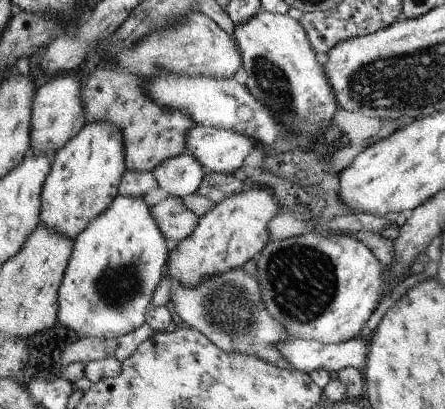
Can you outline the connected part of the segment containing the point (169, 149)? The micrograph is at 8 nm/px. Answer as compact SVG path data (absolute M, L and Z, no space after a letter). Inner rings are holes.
M98 67L84 76L80 92L85 124L105 121L118 127L125 145L126 170L138 173L153 172L167 159L186 152L186 132L195 126L192 117L186 113L156 105L144 91L146 80L123 68Z

